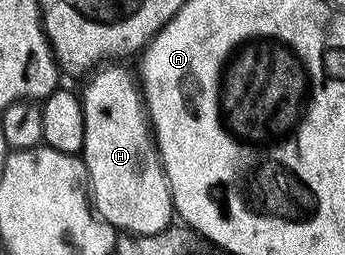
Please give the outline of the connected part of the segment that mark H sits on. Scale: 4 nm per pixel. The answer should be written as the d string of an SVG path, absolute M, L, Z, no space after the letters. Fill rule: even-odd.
M105 65L88 76L85 92L80 92L83 109L83 149L87 187L96 214L118 232L131 235L159 233L174 222L173 194L165 176L165 166L157 154L157 140L149 121L149 113L139 86L139 79L125 67Z

